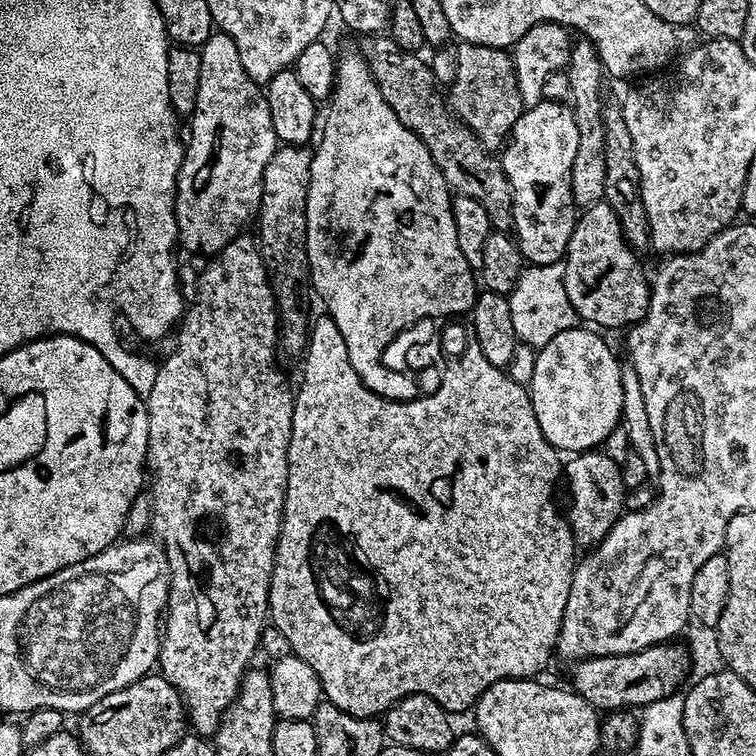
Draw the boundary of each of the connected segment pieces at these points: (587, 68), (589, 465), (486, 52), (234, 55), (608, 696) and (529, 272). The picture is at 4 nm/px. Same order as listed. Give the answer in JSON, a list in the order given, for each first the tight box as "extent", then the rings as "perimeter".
[{"extent":[566,38,606,210],"perimeter":[[[580,38],[573,43],[568,59],[566,77],[568,88],[572,91],[570,107],[576,114],[578,126],[578,154],[574,154],[574,170],[570,170],[570,190],[572,202],[577,209],[583,210],[592,204],[604,200],[606,190],[606,154],[604,153],[604,109],[606,101],[600,97],[604,88],[606,73],[598,58],[596,48],[587,38]]]},{"extent":[562,450,626,550],"perimeter":[[[603,450],[578,452],[567,457],[562,476],[568,480],[568,496],[572,505],[566,508],[566,519],[572,528],[572,536],[581,549],[591,550],[610,534],[626,509],[624,506],[624,470]]]},{"extent":[446,44,524,153],"perimeter":[[[456,44],[458,70],[451,85],[446,88],[446,99],[449,108],[463,124],[473,132],[482,142],[487,152],[499,153],[505,147],[506,141],[511,137],[512,128],[524,112],[522,94],[518,94],[518,78],[514,74],[514,62],[505,49],[491,48],[481,44]]]},{"extent":[176,30,278,257],"perimeter":[[[216,30],[206,38],[206,42],[201,44],[199,49],[200,69],[198,70],[198,94],[196,98],[196,109],[193,110],[190,123],[192,129],[186,132],[186,147],[184,149],[184,161],[180,164],[180,172],[176,175],[176,231],[181,245],[184,244],[192,252],[201,252],[204,256],[215,257],[224,251],[225,246],[230,241],[237,239],[240,231],[248,224],[248,219],[255,217],[260,210],[260,199],[262,198],[262,174],[266,170],[266,162],[276,153],[278,141],[274,134],[274,122],[270,122],[270,106],[264,97],[264,88],[253,82],[246,74],[242,66],[242,58],[238,58],[238,46],[234,46],[234,38],[227,36],[225,32]]]},{"extent":[570,642,690,710],"perimeter":[[[665,642],[631,654],[590,656],[586,660],[575,661],[571,665],[570,688],[597,710],[640,710],[647,704],[675,693],[680,688],[679,684],[689,679],[690,666],[689,651],[683,643]]]},{"extent":[509,263,578,350],"perimeter":[[[558,263],[527,265],[514,290],[509,293],[510,312],[517,339],[536,350],[544,348],[551,338],[562,331],[575,327],[578,317],[565,290],[565,264]]]}]

